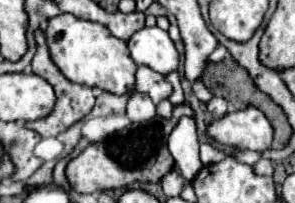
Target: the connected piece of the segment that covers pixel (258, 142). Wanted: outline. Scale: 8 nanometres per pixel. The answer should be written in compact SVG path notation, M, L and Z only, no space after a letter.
M253 107L227 113L225 117L209 123L205 133L221 145L259 153L269 149L273 141L273 127L269 125L267 117Z

